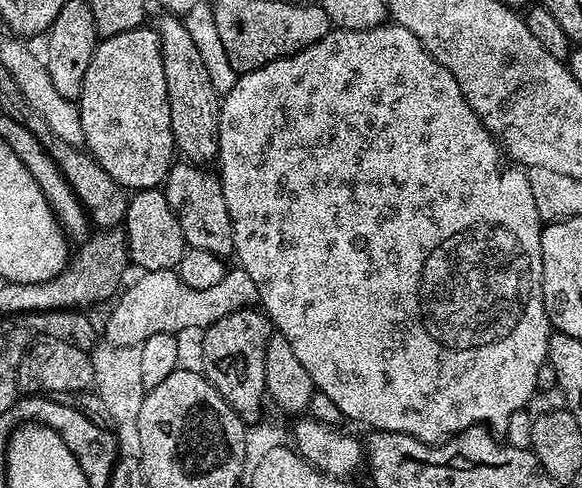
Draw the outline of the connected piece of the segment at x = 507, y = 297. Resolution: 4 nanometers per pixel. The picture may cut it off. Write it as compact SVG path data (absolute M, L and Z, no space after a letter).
M384 24L384 25L382 25L382 26L374 26L374 27L373 27L373 28L369 28L369 29L368 29L368 30L340 30L340 29L338 29L338 28L335 28L335 29L332 29L332 31L331 31L331 33L329 33L329 34L327 34L327 35L325 35L325 37L324 37L324 38L322 38L322 39L321 39L321 40L317 40L317 44L313 44L313 45L312 45L312 46L310 46L310 47L309 47L309 48L305 48L305 49L304 49L304 50L302 50L302 51L301 51L301 52L297 52L297 53L296 53L296 54L291 54L291 55L290 55L290 56L289 56L289 57L287 57L287 58L282 58L282 59L281 59L281 60L273 60L273 61L272 61L272 62L270 62L270 63L269 63L269 64L265 64L265 65L264 65L264 66L262 66L262 67L261 67L261 68L257 68L257 69L256 69L256 70L254 70L254 71L253 71L253 72L249 72L249 73L248 73L248 74L240 74L240 75L238 75L238 77L236 77L236 80L235 80L235 83L234 83L234 84L233 84L233 88L232 88L232 89L231 89L231 91L230 91L230 92L229 92L229 93L227 93L227 94L225 94L225 95L222 95L222 98L221 98L221 105L220 105L220 107L219 107L219 156L218 156L218 159L217 159L217 167L218 167L218 166L219 166L219 170L218 170L218 169L217 169L217 177L218 177L218 179L219 179L219 181L220 181L220 182L222 182L222 184L223 184L223 195L224 195L224 196L225 196L225 208L229 208L229 216L230 216L230 217L231 217L231 219L232 219L232 220L233 220L233 244L234 244L234 245L235 245L235 249L234 249L234 251L233 251L233 254L234 254L234 257L236 257L236 256L237 256L237 257L239 257L239 262L238 262L238 265L239 265L239 266L240 266L240 267L241 267L241 268L242 268L242 270L244 270L244 271L245 271L245 272L249 272L249 277L251 277L251 278L252 278L252 279L253 279L253 284L257 284L257 292L258 292L258 293L259 293L259 301L258 301L258 305L259 305L259 306L260 306L260 307L261 307L261 309L262 309L262 311L263 311L263 313L264 313L264 314L266 314L266 315L267 315L267 317L268 317L268 318L270 318L270 319L271 319L271 324L272 324L272 327L274 327L274 329L275 329L275 330L276 330L276 331L277 331L277 332L278 332L278 333L279 333L279 334L280 334L280 335L281 335L281 336L285 336L285 340L289 340L289 344L290 344L290 346L292 346L292 347L293 347L293 352L294 352L294 354L296 354L296 356L297 356L297 360L301 360L301 365L302 365L302 366L304 366L304 368L305 368L305 372L309 372L309 376L310 376L310 377L311 377L311 379L312 379L312 380L313 380L313 384L314 384L314 385L315 385L315 388L316 388L316 391L318 391L318 393L320 393L320 394L324 394L324 395L325 395L325 396L329 396L329 400L333 400L333 404L337 404L337 408L341 408L341 412L342 412L342 413L343 413L343 417L344 417L344 419L347 419L347 420L350 420L350 421L351 421L351 418L352 418L352 420L353 420L353 421L355 421L355 422L360 422L360 424L361 424L361 425L363 425L363 426L367 426L367 427L366 427L366 428L370 428L370 429L371 429L371 430L384 430L384 431L385 431L385 432L397 432L397 433L398 433L398 434L408 434L408 435L409 435L409 436L413 436L413 437L414 437L414 438L416 438L416 439L417 439L417 440L421 440L421 441L422 441L422 442L430 442L430 443L432 443L432 444L438 444L438 443L441 443L441 442L445 442L445 441L447 441L447 439L448 439L448 438L450 438L450 437L452 437L452 436L454 436L454 435L456 435L456 434L459 434L459 433L461 433L461 431L463 431L463 430L467 430L467 429L469 429L469 427L471 427L471 426L481 426L481 427L484 427L484 428L490 428L490 429L491 429L491 430L492 430L492 431L495 431L495 432L500 432L500 431L499 431L499 430L503 430L503 429L505 429L505 428L506 428L506 426L507 426L507 425L509 425L509 424L510 424L510 422L511 422L511 417L513 417L513 416L514 416L514 414L515 414L515 413L517 413L517 412L518 412L518 410L519 410L519 409L521 409L521 408L522 408L522 406L523 406L523 405L525 405L525 404L526 404L526 402L527 402L527 401L529 401L529 400L530 400L530 398L531 398L531 397L533 397L533 396L534 396L534 394L535 394L535 389L537 389L537 388L538 388L538 386L539 386L539 373L541 373L541 372L542 372L542 370L545 370L545 363L546 363L546 362L547 362L547 345L548 345L548 344L549 344L549 340L550 340L550 336L551 336L551 334L552 334L552 333L553 333L553 327L552 327L552 324L551 324L551 322L550 322L550 320L549 320L549 319L548 319L548 318L547 318L547 313L546 313L546 312L545 312L545 304L544 304L544 303L543 303L543 261L542 261L542 260L541 260L541 236L542 236L542 235L543 235L543 231L542 231L542 229L541 229L541 219L540 219L540 216L539 216L539 213L538 213L538 212L537 212L537 200L533 200L533 188L532 188L532 187L531 187L531 185L530 185L530 184L529 184L529 180L528 180L528 179L527 179L527 172L526 172L526 170L524 170L524 169L522 169L522 168L520 168L520 167L518 167L518 166L516 166L516 165L514 165L514 164L506 164L506 165L507 165L507 166L503 166L503 162L504 162L504 163L505 163L505 158L504 158L504 155L503 155L503 154L502 154L502 153L501 153L501 147L500 147L500 145L499 145L499 143L498 143L498 141L497 141L497 139L496 139L496 137L495 137L495 135L493 135L493 134L490 134L490 133L489 133L489 131L487 131L487 130L486 130L486 129L485 129L485 128L484 128L484 126L483 126L483 125L482 125L482 124L481 124L481 120L480 120L480 119L479 119L479 118L478 118L478 117L477 117L477 116L476 116L476 114L475 114L475 113L474 113L474 112L473 112L473 108L469 108L469 104L468 104L468 103L467 103L467 101L466 101L466 100L465 100L465 96L464 96L464 95L463 95L463 93L462 93L462 92L461 92L461 88L460 88L460 87L459 87L459 85L458 85L458 84L457 84L457 80L453 80L453 72L449 72L449 68L445 68L445 67L444 67L444 66L442 66L442 65L441 65L441 64L440 64L440 62L439 62L439 61L437 61L437 60L436 60L436 59L435 59L435 57L433 57L433 55L432 55L432 54L431 54L431 53L430 53L430 52L429 52L429 51L427 51L427 49L425 49L425 47L423 47L423 45L422 45L422 44L421 44L421 40L417 40L417 36L413 36L413 32L409 32L409 28L405 28L405 27L404 27L404 26L396 26L396 25L394 25L394 24Z

